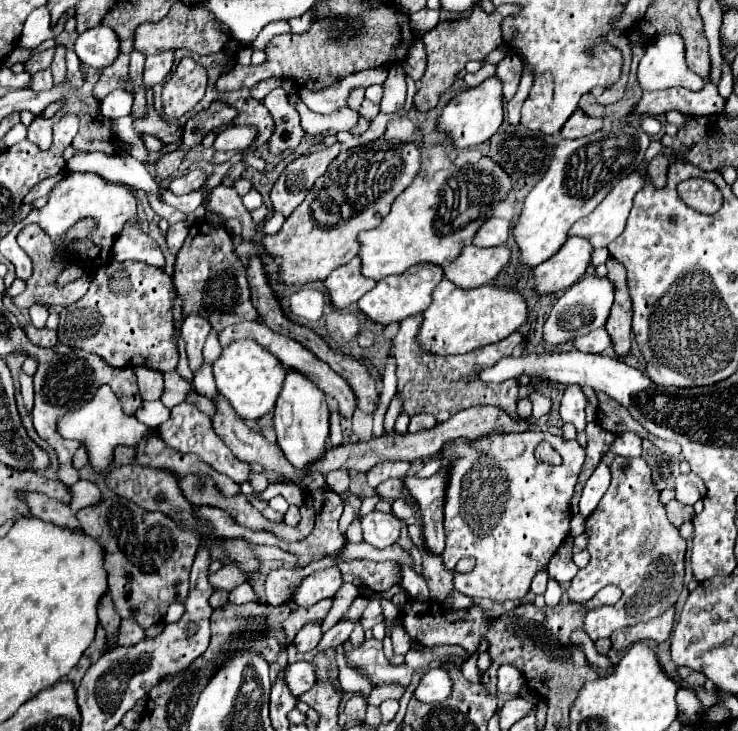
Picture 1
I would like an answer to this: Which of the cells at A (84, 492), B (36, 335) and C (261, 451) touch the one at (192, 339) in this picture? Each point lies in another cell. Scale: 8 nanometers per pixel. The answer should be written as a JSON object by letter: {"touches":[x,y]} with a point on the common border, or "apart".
{"A":"apart","B":"apart","C":"apart"}

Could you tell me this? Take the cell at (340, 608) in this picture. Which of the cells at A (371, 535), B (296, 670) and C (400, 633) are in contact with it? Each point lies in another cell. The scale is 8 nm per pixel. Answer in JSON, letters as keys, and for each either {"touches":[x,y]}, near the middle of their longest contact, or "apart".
{"A":"apart","B":"apart","C":"apart"}

